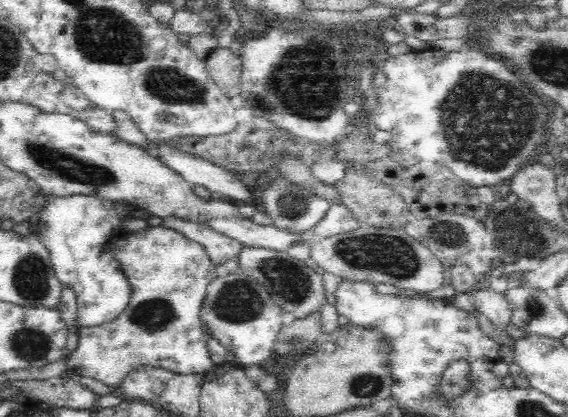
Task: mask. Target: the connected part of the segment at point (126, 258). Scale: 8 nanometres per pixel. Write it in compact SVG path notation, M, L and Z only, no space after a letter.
M164 225L153 226L145 231L129 233L128 238L116 242L116 259L130 283L131 297L128 306L116 320L102 323L96 327L81 326L77 349L66 361L67 369L76 375L100 380L102 384L116 387L126 372L138 364L155 366L178 374L211 375L220 366L212 362L207 340L209 335L200 322L201 308L208 285L218 278L222 268L213 264L206 250L196 242L189 240L182 233Z

